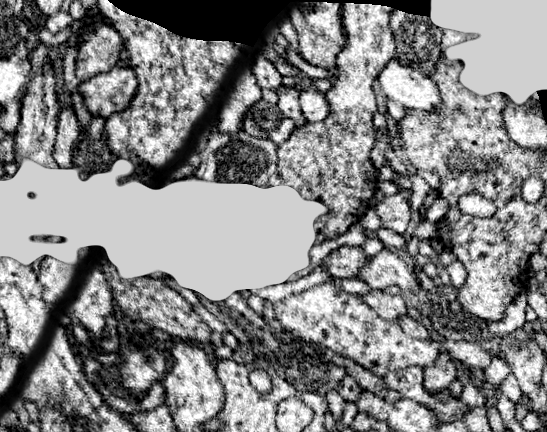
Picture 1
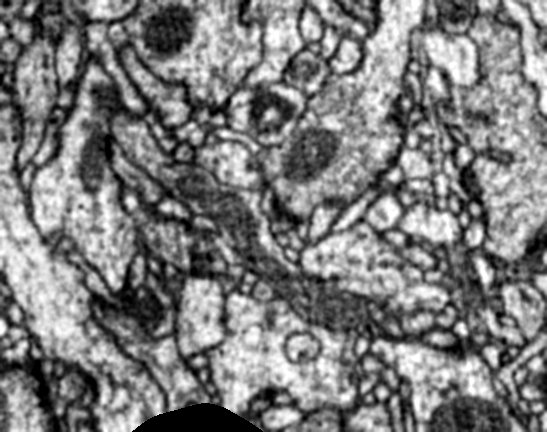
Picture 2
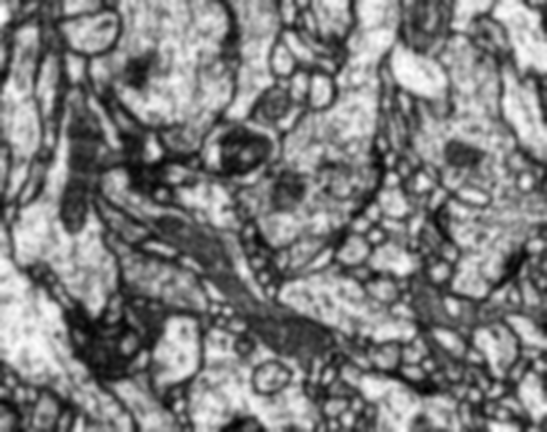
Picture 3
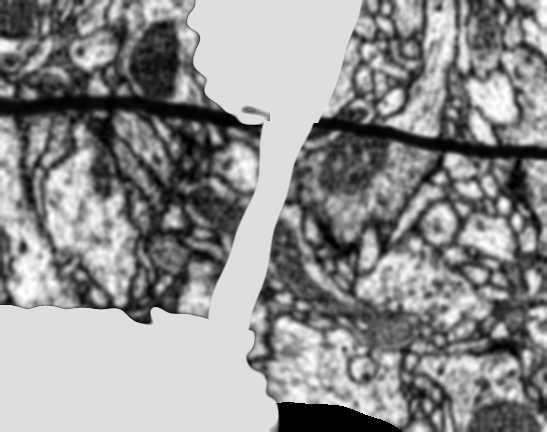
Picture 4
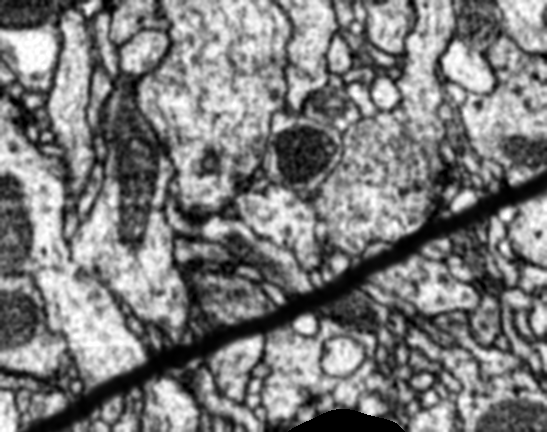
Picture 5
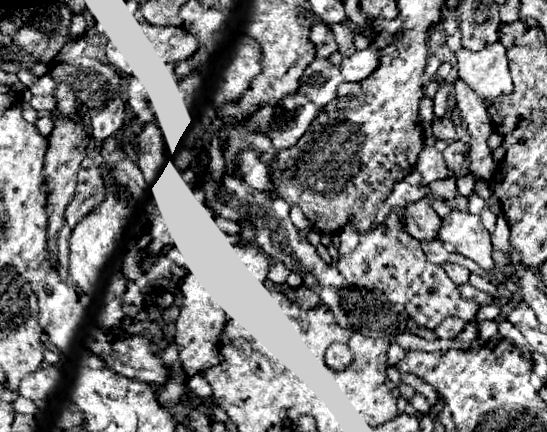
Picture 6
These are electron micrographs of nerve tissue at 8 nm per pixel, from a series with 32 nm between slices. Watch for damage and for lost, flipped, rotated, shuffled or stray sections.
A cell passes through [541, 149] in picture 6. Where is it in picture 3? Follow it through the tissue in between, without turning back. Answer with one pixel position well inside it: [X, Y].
[473, 147]

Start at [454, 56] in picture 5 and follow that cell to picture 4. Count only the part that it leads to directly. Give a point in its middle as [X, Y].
[496, 98]

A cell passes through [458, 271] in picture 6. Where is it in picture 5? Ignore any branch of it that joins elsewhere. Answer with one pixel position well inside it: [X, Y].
[438, 249]

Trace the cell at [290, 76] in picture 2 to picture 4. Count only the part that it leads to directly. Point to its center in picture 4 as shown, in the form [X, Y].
[356, 117]

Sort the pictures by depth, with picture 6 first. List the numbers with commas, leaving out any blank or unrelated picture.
6, 4, 2, 3, 1, 5

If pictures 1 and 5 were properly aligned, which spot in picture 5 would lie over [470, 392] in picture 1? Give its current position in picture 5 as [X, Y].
[514, 343]

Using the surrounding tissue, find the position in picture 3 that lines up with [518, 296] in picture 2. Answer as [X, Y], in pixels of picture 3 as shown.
[486, 332]

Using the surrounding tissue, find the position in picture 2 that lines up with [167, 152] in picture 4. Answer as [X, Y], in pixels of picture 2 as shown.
[158, 147]

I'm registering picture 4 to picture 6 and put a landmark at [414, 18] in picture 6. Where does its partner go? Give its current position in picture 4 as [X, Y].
[434, 55]

